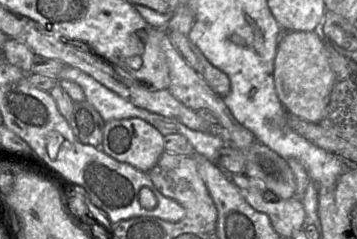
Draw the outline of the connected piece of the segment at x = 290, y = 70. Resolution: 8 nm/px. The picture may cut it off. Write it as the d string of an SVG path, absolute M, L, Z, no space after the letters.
M290 31L277 46L274 85L286 110L308 122L319 123L326 115L334 83L334 74L323 40L316 31Z

